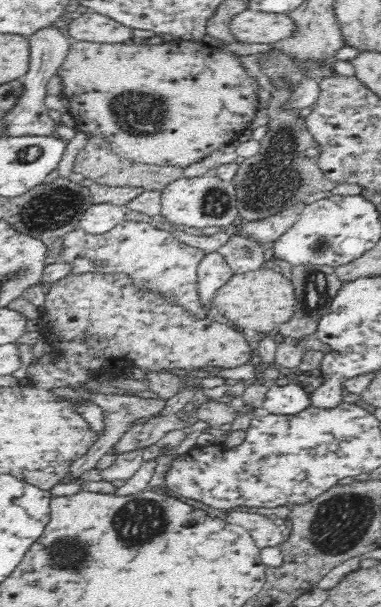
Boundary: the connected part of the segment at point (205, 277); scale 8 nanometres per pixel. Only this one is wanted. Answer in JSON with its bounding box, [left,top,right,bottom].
[197,252,233,312]

